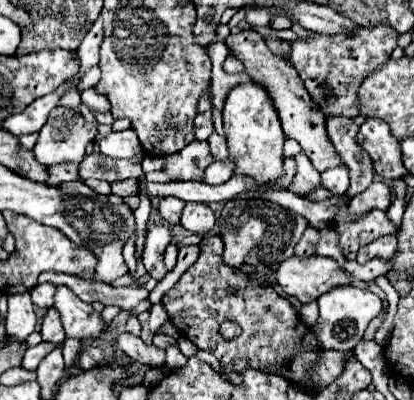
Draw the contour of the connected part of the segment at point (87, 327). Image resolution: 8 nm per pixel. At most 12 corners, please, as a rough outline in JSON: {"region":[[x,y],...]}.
{"region":[[58,286],[54,306],[66,338],[100,338],[108,330],[92,304]]}

